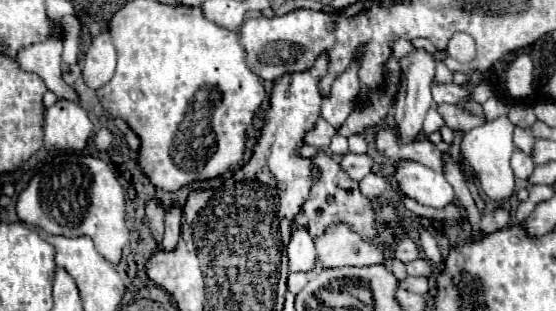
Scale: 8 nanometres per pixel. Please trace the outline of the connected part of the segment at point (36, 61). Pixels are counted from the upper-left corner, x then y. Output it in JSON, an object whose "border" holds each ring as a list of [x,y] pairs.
{"border":[[[47,39],[43,43],[35,43],[31,47],[25,47],[19,51],[17,61],[25,71],[39,73],[45,85],[59,97],[59,99],[73,99],[75,103],[79,101],[77,91],[67,85],[61,77],[61,51],[63,43],[61,39]]]}

